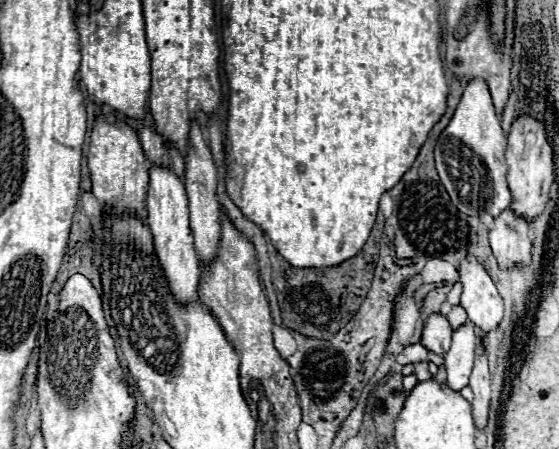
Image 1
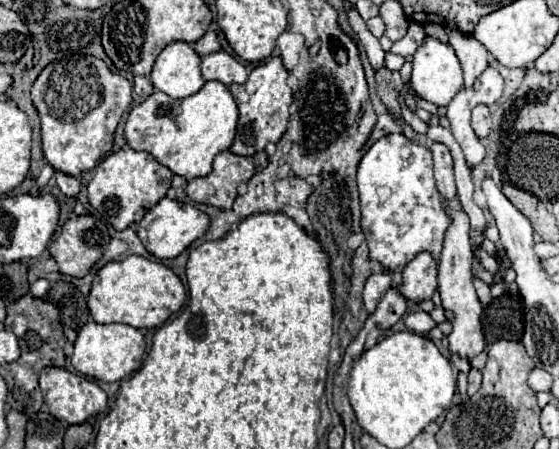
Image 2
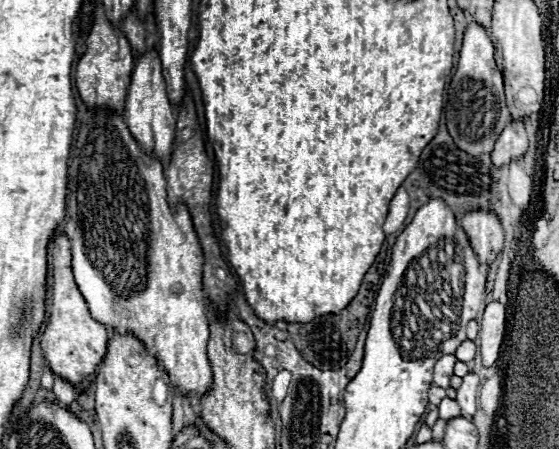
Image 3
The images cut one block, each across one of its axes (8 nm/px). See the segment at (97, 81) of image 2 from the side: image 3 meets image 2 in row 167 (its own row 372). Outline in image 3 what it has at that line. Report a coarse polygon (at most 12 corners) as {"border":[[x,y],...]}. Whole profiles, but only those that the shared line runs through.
{"border":[[70,240],[48,248],[52,286],[42,354],[56,378],[84,384],[106,356],[72,276]]}

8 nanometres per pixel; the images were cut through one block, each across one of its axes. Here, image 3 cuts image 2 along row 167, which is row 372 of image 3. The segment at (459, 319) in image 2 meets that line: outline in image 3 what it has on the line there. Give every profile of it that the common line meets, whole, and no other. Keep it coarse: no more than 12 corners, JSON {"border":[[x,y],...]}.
{"border":[[442,356],[434,366],[434,386],[450,388],[456,358]]}

